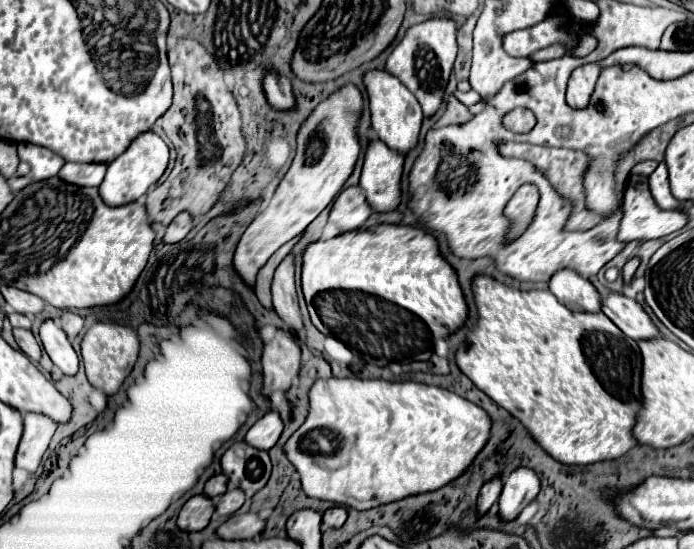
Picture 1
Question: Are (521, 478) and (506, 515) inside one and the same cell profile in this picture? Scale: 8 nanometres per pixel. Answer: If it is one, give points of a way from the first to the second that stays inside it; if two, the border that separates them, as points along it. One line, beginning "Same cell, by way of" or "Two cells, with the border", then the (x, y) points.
Same cell, by way of (513, 502)

